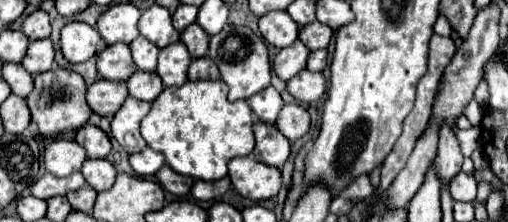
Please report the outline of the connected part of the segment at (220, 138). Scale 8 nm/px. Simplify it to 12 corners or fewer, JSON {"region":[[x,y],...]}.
{"region":[[224,81],[166,87],[146,143],[194,179],[254,149],[246,101]]}

